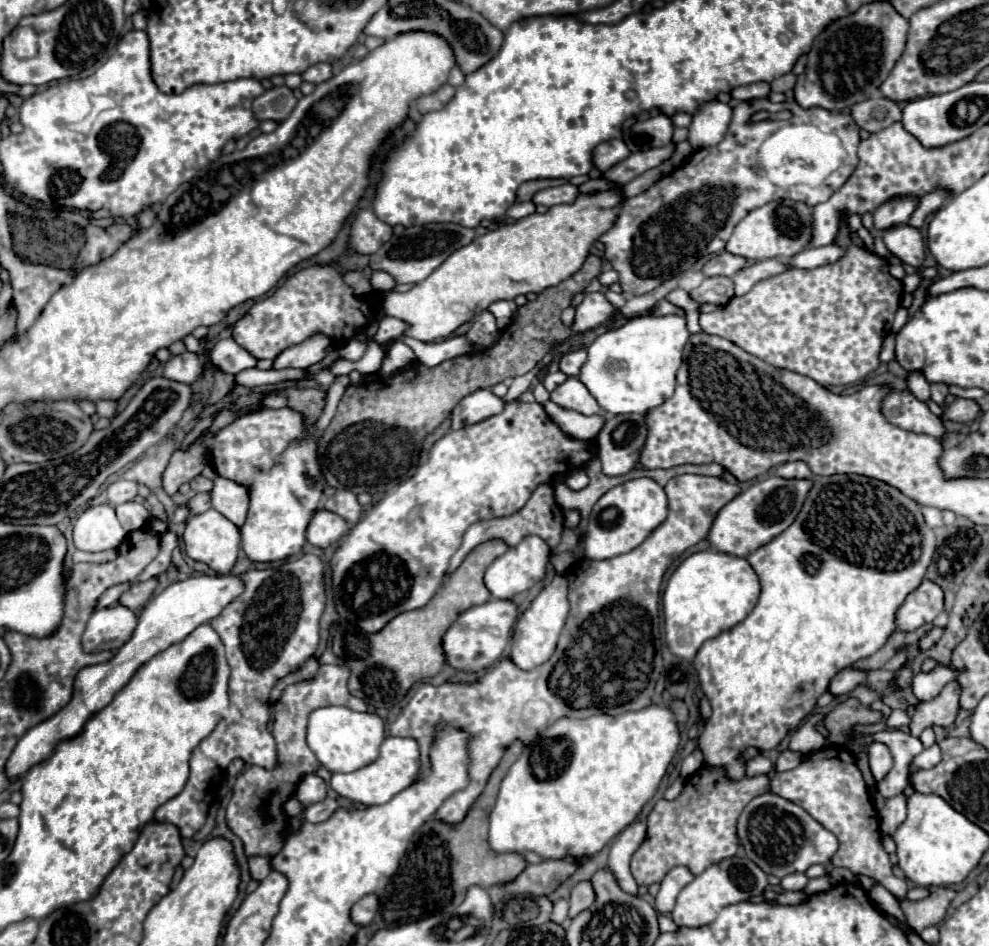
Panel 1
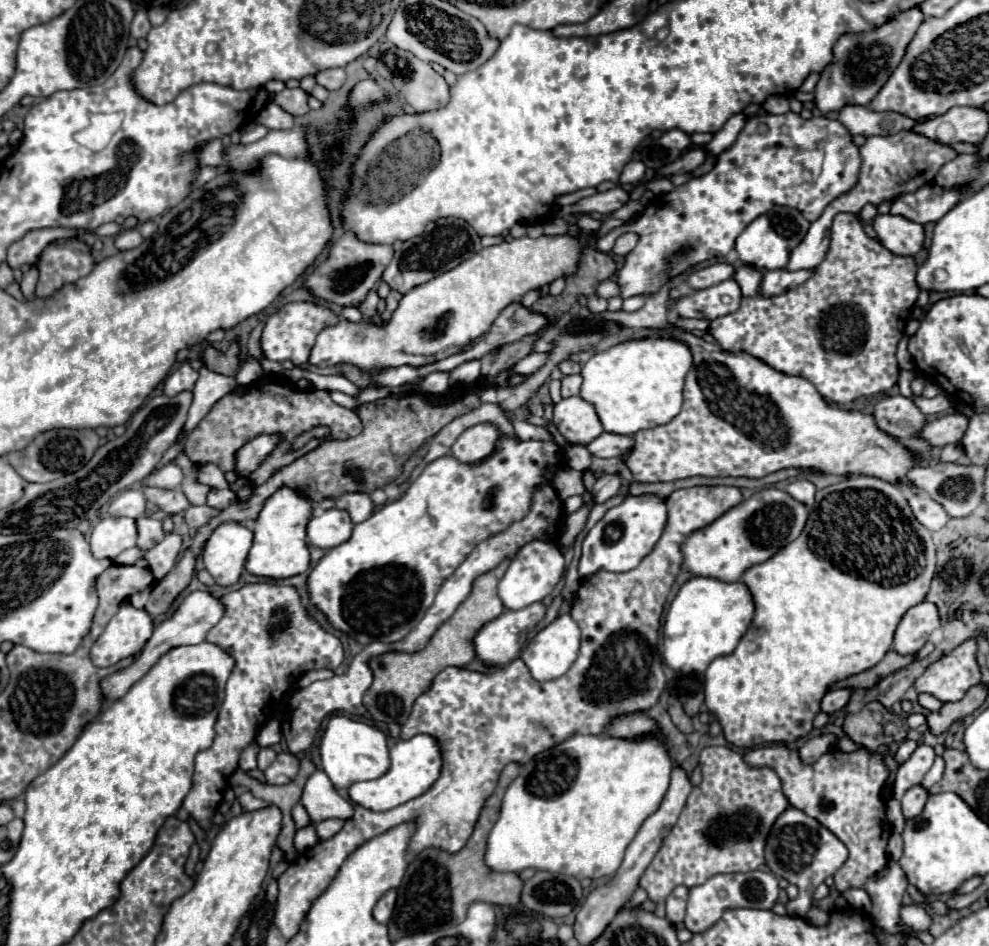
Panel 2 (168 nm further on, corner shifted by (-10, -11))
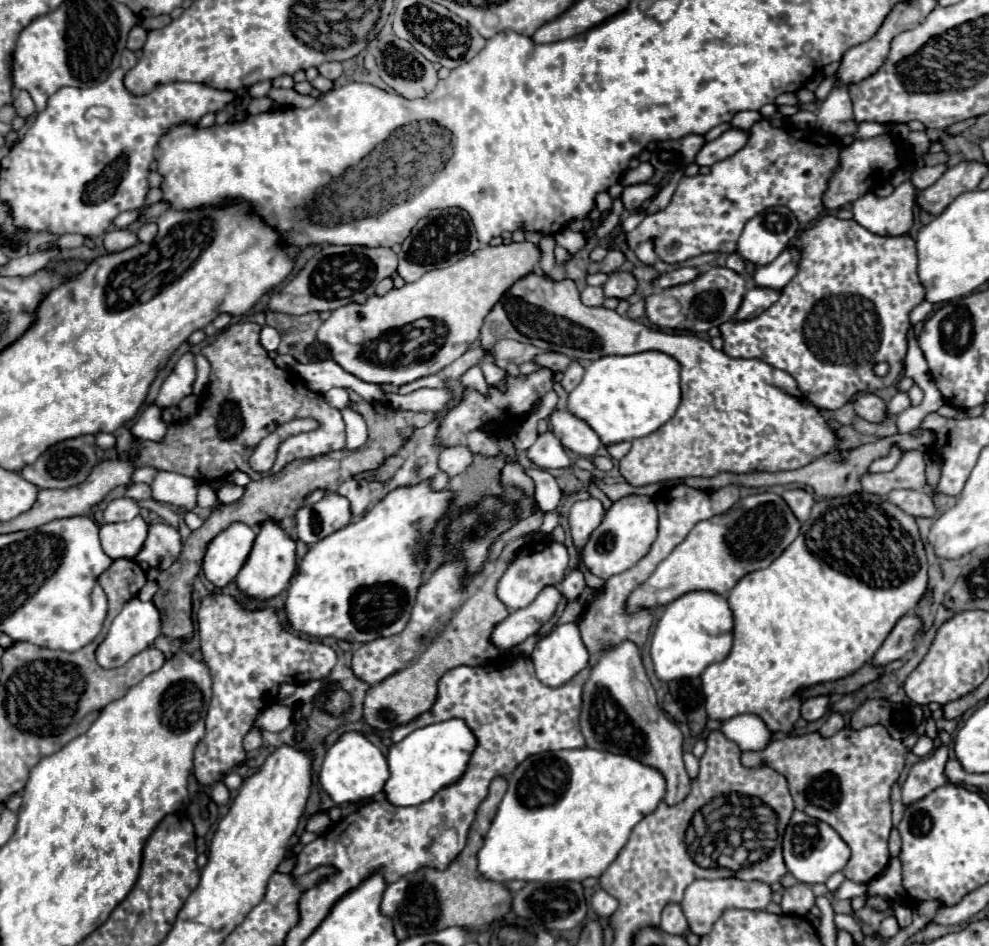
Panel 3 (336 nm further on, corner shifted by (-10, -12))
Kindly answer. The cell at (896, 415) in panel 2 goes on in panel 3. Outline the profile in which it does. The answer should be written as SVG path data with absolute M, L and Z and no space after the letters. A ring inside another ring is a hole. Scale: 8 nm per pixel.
M862 394L856 402L854 402L854 410L860 418L874 422L874 424L882 424L886 420L886 402L882 398L878 398L876 394Z

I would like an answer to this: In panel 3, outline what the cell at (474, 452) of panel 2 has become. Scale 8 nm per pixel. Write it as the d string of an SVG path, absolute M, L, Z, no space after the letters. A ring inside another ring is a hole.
M454 446L454 448L444 448L438 460L438 466L448 474L448 476L458 476L464 472L474 460L474 452L470 452L468 446Z

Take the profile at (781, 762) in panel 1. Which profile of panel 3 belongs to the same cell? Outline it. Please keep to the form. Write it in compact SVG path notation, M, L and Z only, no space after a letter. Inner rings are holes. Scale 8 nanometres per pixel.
M834 712L834 714L830 714L830 718L824 722L824 726L820 728L820 734L822 736L826 736L826 738L830 738L830 736L834 736L836 732L840 732L844 728L844 720L842 720L842 716L838 714L838 712Z

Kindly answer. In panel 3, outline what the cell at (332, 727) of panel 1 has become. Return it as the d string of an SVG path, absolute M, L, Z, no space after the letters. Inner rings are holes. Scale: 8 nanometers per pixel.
M344 732L326 752L326 758L320 768L320 784L336 804L358 802L378 794L388 780L388 764L378 746L374 746L360 732Z

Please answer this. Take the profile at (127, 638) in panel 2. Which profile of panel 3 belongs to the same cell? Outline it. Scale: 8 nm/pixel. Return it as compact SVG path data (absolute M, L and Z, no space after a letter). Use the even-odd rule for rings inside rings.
M132 598L124 604L122 612L112 620L112 626L102 640L102 644L96 648L96 660L102 668L118 668L124 666L132 656L146 650L154 638L160 634L160 614L152 602L140 602L138 598Z

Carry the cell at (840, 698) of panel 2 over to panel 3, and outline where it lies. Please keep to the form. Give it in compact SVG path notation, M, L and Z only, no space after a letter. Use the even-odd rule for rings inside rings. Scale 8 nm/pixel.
M816 696L816 698L808 698L804 704L802 704L802 718L806 718L808 722L812 720L818 720L826 714L830 706L830 698L828 696Z

